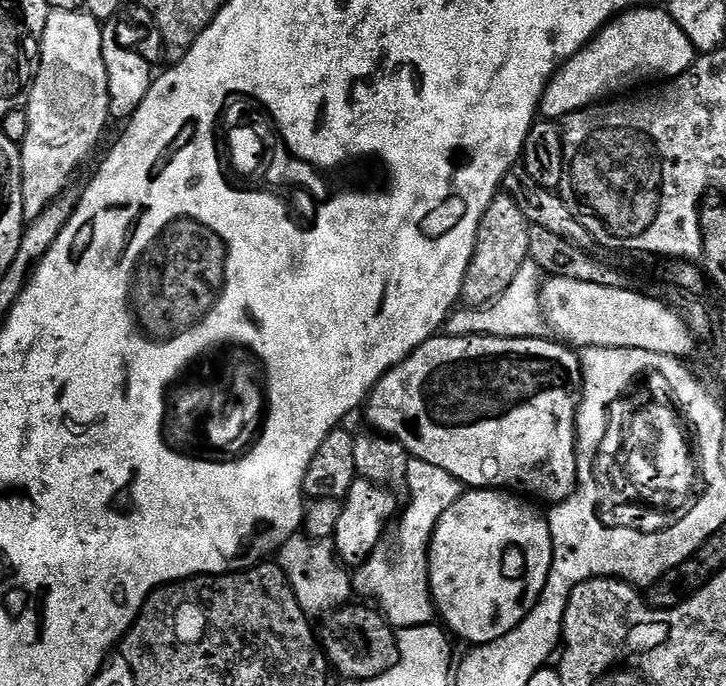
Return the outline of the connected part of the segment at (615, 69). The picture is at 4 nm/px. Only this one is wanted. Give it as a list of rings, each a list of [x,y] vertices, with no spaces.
[[[663,7],[630,8],[609,20],[604,25],[604,29],[585,48],[578,50],[574,58],[562,64],[553,74],[551,82],[546,86],[543,98],[540,99],[539,115],[549,120],[563,121],[572,112],[580,112],[584,108],[592,107],[593,104],[607,101],[623,93],[620,91],[624,87],[632,88],[635,84],[644,84],[647,80],[654,79],[655,76],[664,76],[660,78],[681,76],[696,61],[697,55],[695,46],[682,30],[682,26],[678,26],[678,22],[674,22],[672,15]]]

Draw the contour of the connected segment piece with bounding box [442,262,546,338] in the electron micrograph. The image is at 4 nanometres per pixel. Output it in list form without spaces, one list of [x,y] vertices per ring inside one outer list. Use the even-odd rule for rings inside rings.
[[[527,263],[518,270],[518,278],[497,300],[487,306],[464,306],[453,311],[444,322],[442,329],[445,336],[506,336],[509,338],[540,338],[545,335],[546,321],[541,304],[542,273],[534,263]]]

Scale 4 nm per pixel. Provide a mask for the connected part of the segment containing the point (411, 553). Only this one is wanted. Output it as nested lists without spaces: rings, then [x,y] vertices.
[[[412,458],[408,462],[407,495],[408,505],[405,508],[403,505],[398,516],[400,525],[396,528],[396,545],[393,548],[377,548],[376,553],[354,572],[355,591],[364,596],[373,596],[384,619],[396,630],[431,624],[437,619],[438,613],[428,585],[428,547],[438,518],[442,518],[444,511],[450,510],[457,498],[458,481],[442,472],[438,466]]]

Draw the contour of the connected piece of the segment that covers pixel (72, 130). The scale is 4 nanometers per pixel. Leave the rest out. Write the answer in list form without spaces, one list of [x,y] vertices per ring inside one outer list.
[[[58,10],[57,12],[49,11],[46,18],[46,30],[42,34],[42,42],[40,43],[40,65],[36,71],[34,78],[34,86],[32,93],[28,99],[27,106],[28,121],[30,122],[30,130],[26,130],[26,138],[24,143],[20,145],[20,157],[22,158],[22,202],[24,203],[25,221],[31,222],[38,218],[46,206],[50,206],[62,195],[68,187],[73,183],[72,175],[80,168],[80,163],[91,154],[96,148],[96,143],[100,140],[100,135],[104,132],[104,127],[110,124],[108,114],[108,75],[106,74],[106,62],[102,62],[102,24],[101,21],[95,20],[93,16],[81,10],[71,12],[70,10]]]

